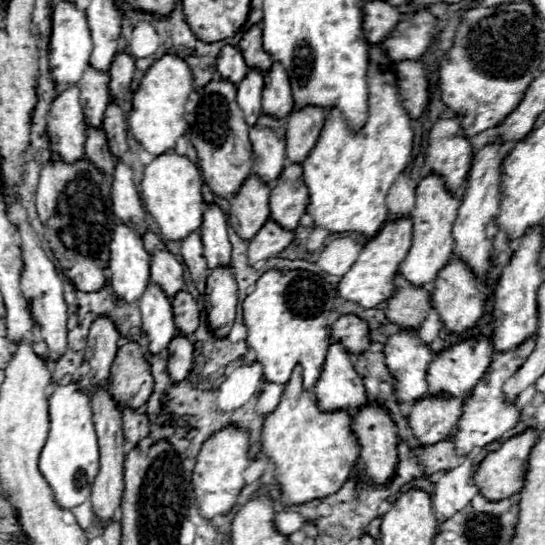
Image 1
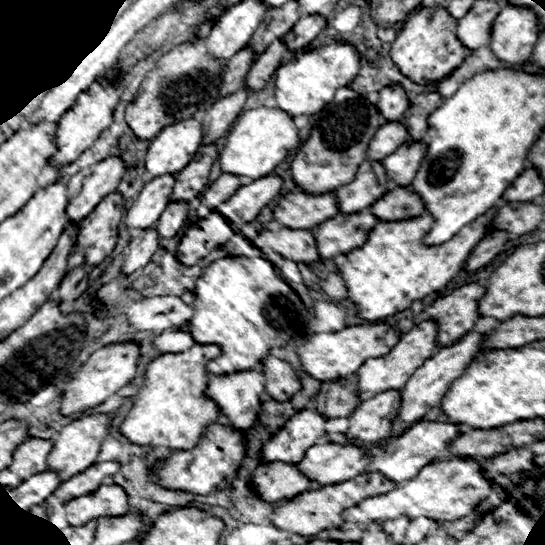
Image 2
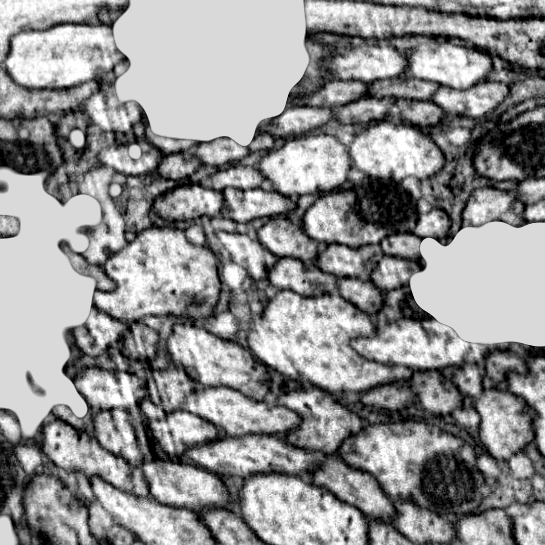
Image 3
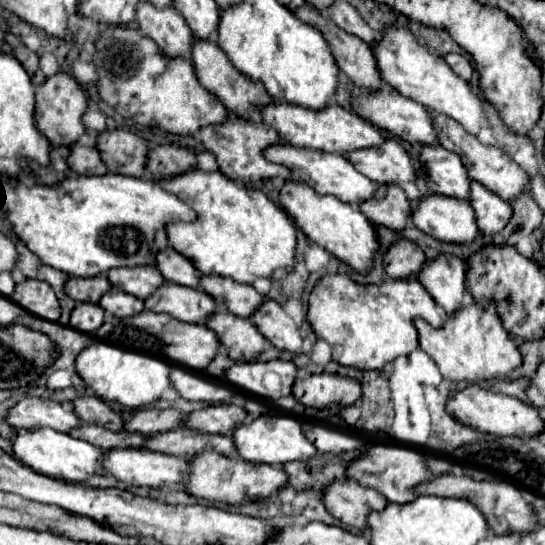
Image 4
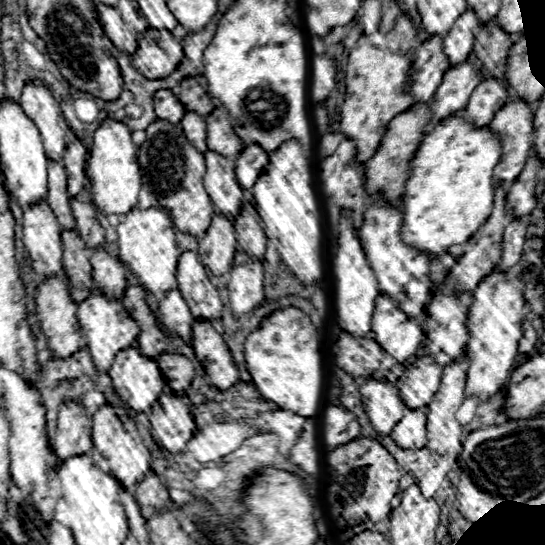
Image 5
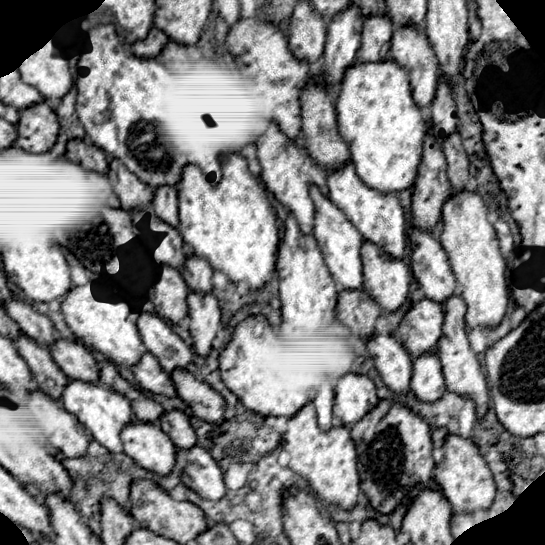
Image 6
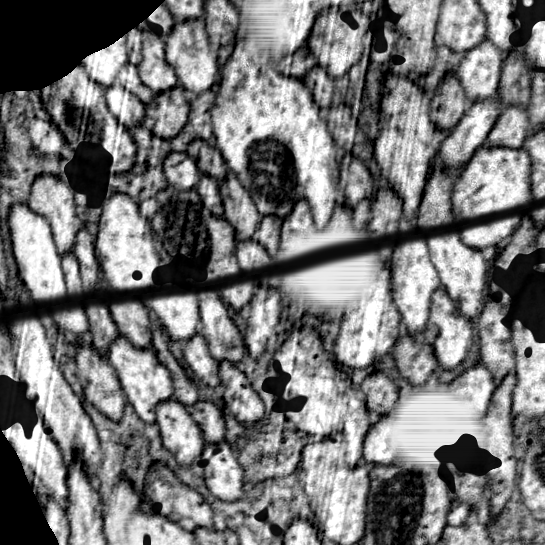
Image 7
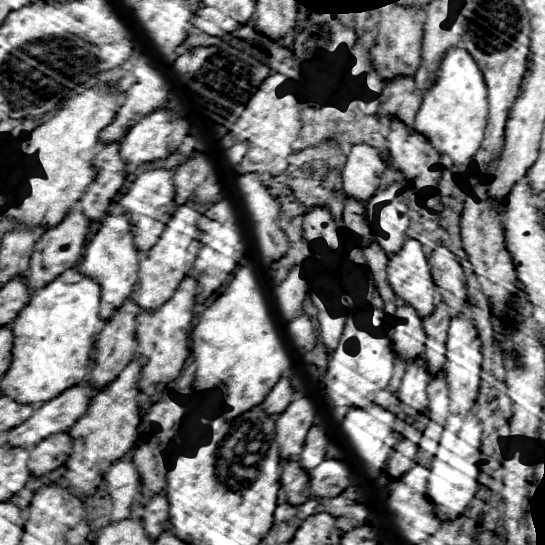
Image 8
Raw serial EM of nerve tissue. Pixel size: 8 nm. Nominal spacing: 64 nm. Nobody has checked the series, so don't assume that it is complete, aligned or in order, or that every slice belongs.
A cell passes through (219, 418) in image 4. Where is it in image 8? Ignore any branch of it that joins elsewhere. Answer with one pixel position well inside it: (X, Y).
(408, 339)

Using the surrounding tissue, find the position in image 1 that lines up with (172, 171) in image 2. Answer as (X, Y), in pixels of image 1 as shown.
(148, 289)

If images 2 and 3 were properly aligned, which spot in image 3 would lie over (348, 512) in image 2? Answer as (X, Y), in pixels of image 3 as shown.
(105, 485)

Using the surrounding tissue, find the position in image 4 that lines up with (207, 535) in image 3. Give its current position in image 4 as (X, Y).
(367, 51)

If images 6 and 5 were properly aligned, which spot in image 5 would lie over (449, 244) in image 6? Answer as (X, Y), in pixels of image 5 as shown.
(471, 327)

